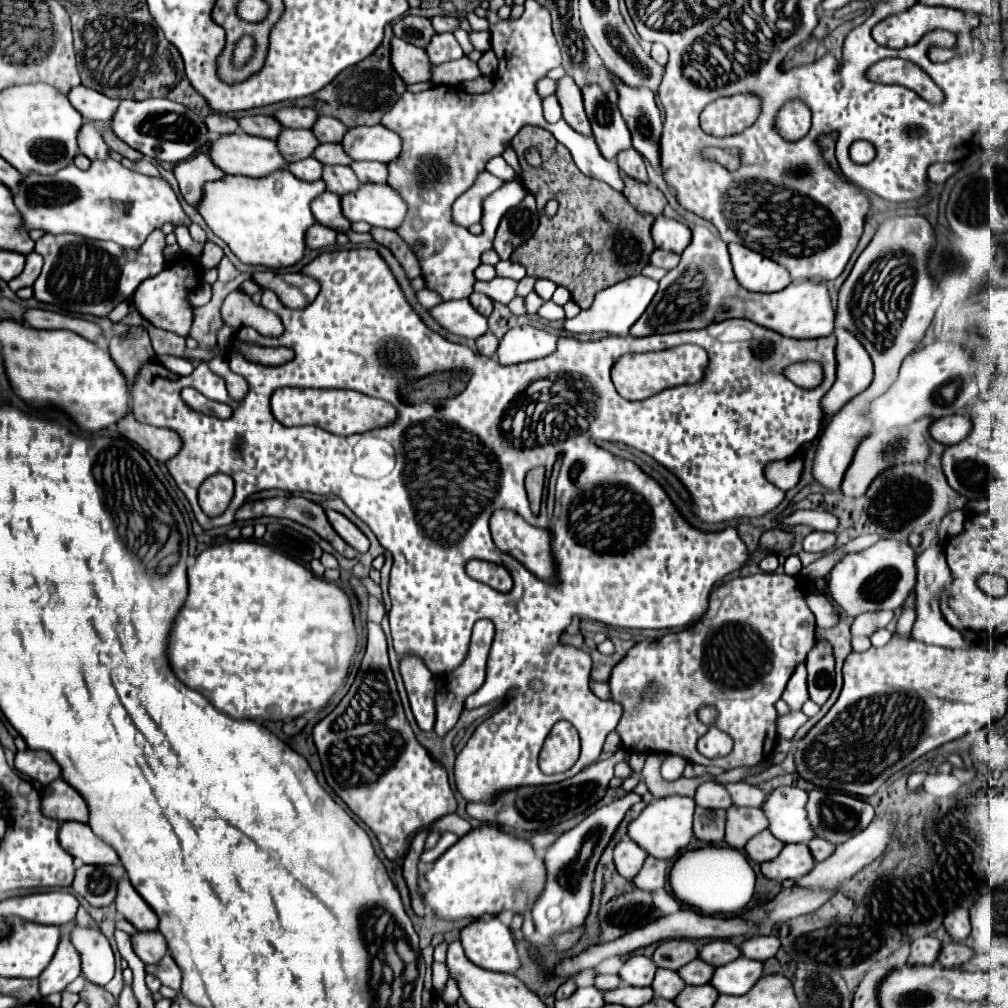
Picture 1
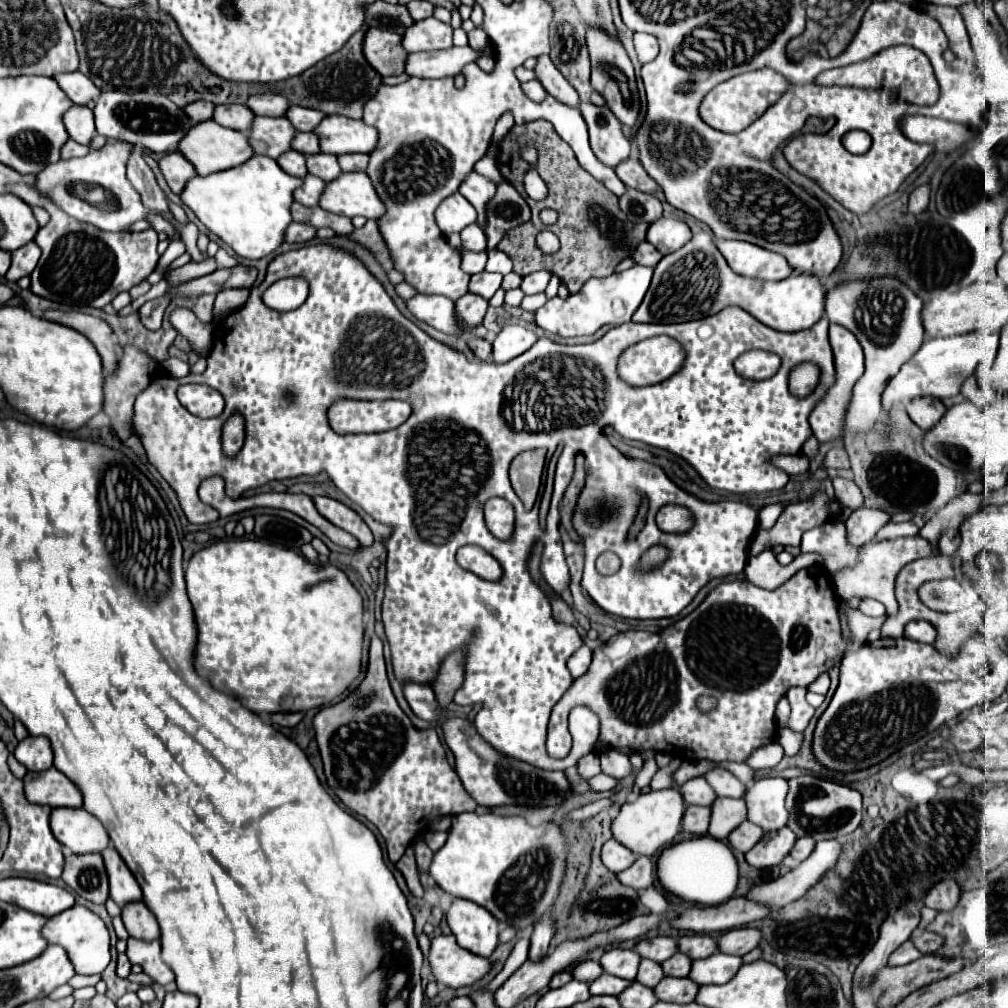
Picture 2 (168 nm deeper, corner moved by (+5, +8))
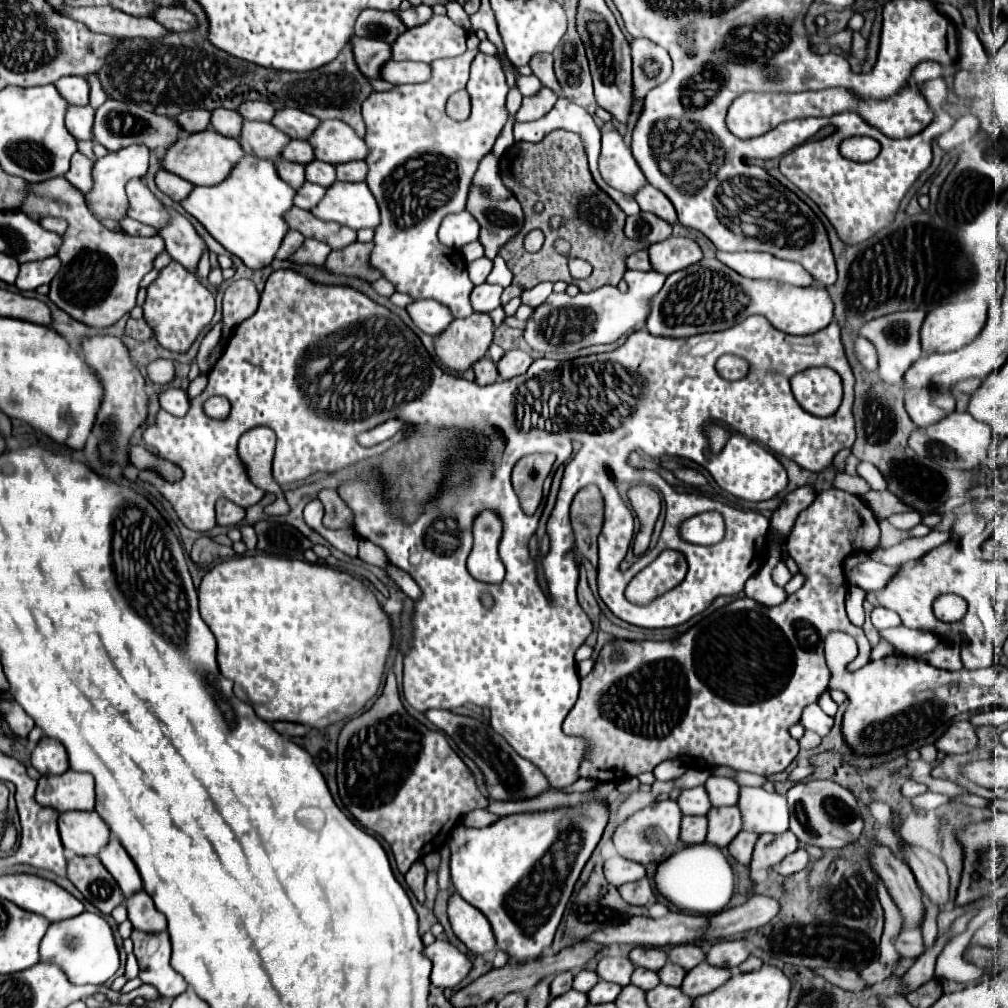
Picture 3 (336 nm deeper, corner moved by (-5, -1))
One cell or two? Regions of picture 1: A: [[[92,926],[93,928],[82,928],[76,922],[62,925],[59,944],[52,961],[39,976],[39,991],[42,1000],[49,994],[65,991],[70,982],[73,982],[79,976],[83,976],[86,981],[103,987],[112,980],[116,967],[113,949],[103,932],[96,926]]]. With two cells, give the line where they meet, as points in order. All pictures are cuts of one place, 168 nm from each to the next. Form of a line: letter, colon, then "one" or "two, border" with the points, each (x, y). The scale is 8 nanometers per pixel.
A: two, border (76, 923), (71, 928), (70, 939), (79, 954), (81, 975)

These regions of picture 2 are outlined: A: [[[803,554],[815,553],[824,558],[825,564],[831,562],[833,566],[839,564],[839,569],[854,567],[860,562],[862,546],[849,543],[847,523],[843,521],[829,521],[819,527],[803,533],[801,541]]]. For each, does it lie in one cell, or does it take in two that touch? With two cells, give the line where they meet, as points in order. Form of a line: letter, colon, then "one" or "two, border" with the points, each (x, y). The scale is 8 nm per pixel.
A: one

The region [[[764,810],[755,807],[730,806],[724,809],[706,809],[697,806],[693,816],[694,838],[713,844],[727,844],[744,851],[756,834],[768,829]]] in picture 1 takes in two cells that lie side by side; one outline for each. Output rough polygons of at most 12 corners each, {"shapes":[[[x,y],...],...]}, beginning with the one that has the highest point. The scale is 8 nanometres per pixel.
{"shapes":[[[761,808],[727,809],[725,844],[744,851],[768,829]],[[697,806],[694,838],[725,844],[727,810]]]}

